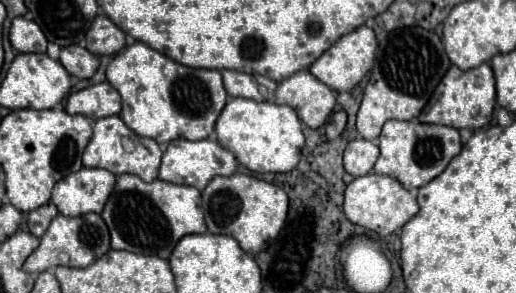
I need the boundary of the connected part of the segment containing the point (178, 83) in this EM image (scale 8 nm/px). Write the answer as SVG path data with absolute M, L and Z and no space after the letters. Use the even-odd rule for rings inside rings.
M134 42L118 52L106 68L106 79L122 96L120 118L124 124L138 136L152 138L158 144L176 138L192 141L208 138L228 100L218 70L178 64L144 42Z

